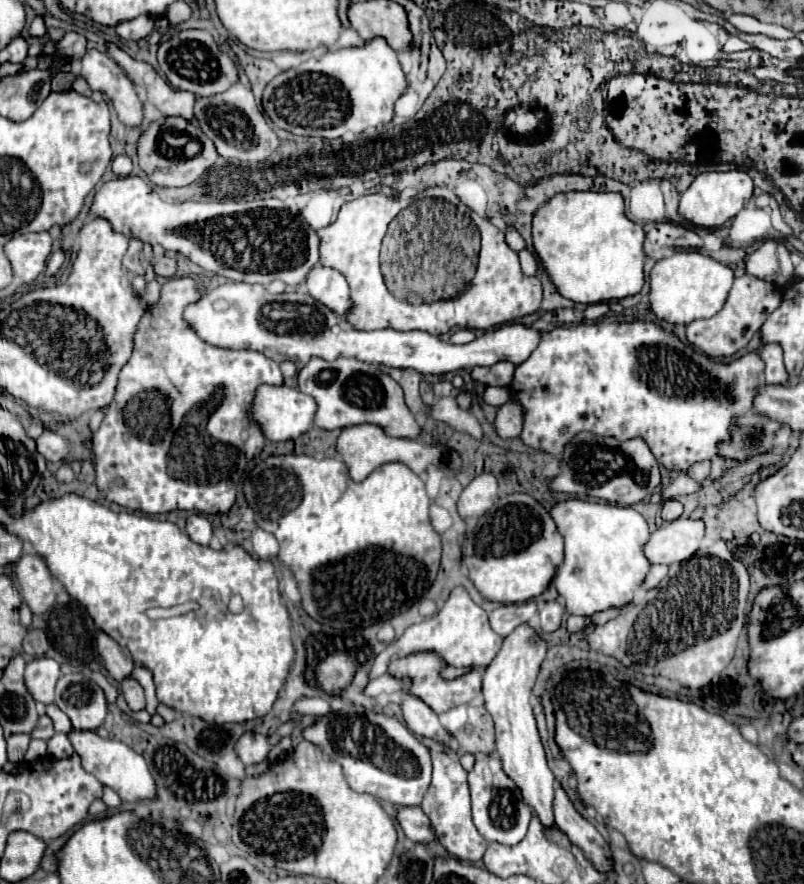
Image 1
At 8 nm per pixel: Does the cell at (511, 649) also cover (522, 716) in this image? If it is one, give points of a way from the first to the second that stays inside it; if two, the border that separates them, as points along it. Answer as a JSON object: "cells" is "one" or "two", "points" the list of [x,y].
{"cells":"one","points":[[512,679]]}

